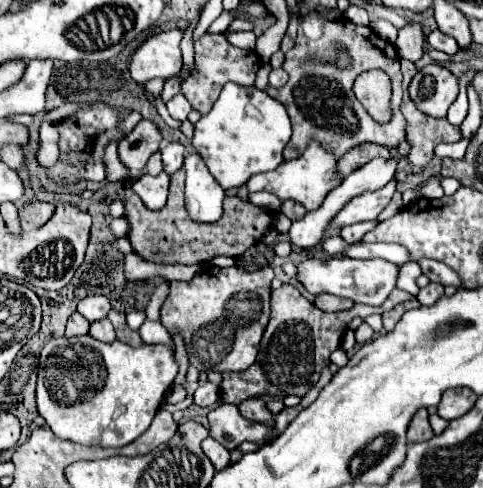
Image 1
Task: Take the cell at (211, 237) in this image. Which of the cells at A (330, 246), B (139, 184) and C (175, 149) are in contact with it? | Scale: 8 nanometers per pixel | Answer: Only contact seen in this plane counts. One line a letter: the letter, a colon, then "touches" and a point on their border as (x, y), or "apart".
A: apart
B: touches (166, 198)
C: touches (176, 171)

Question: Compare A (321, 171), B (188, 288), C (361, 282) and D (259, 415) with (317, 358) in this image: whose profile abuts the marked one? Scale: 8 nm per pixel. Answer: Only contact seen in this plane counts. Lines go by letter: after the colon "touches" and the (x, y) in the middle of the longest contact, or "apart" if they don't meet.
A: apart
B: touches (259, 342)
C: touches (375, 305)
D: touches (252, 397)

